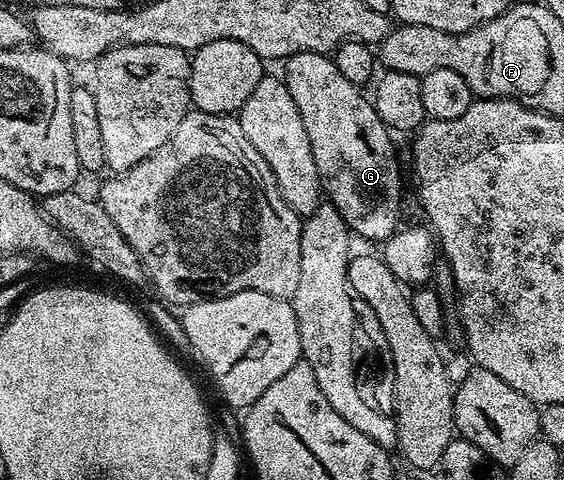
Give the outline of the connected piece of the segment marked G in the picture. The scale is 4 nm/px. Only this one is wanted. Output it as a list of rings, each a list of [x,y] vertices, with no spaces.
[[[297,52],[286,59],[285,66],[289,96],[293,96],[297,112],[301,112],[301,124],[305,124],[313,148],[313,160],[317,164],[319,184],[326,201],[341,212],[341,220],[345,220],[352,235],[359,237],[360,234],[376,244],[388,241],[399,226],[399,213],[403,210],[403,178],[399,175],[399,162],[391,143],[392,131],[379,119],[374,105],[363,99],[364,91],[341,76],[341,68],[337,68],[334,57],[317,52]]]

